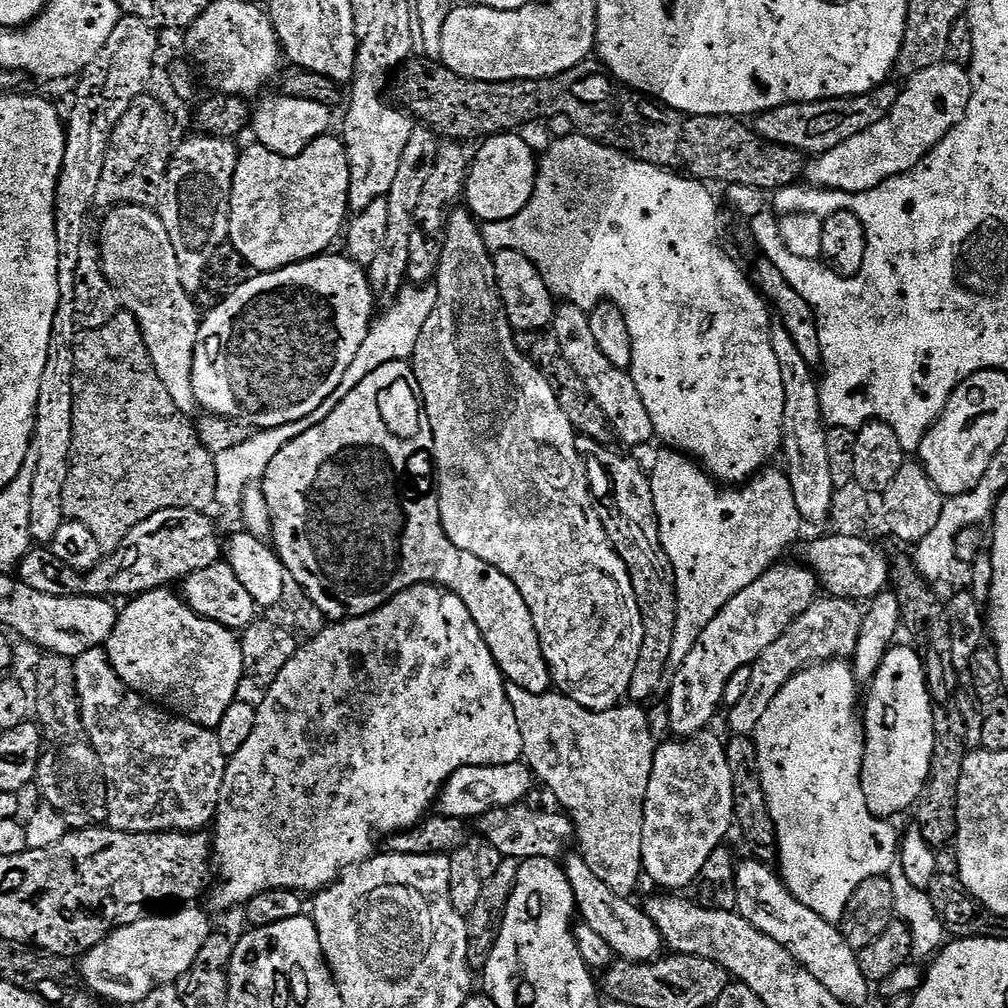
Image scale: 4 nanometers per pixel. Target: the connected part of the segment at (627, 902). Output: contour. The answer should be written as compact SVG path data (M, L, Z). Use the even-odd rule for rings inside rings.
M573 854L568 861L563 861L562 867L576 899L579 919L592 927L604 941L610 942L619 959L647 962L657 959L665 951L664 940L643 907L639 903L631 904L633 901L629 897L614 894L614 890L610 890L610 886L599 880L590 866L586 866L583 856Z

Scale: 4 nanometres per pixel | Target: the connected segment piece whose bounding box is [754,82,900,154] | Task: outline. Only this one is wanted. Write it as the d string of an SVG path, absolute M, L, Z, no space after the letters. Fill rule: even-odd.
M895 83L880 84L874 90L857 96L843 96L837 100L819 100L813 104L783 104L755 117L756 133L775 144L790 146L805 154L819 154L834 150L842 142L870 130L874 122L882 122L896 105L900 88Z

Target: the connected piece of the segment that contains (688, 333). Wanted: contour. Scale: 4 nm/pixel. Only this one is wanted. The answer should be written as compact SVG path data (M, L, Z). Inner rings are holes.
M571 134L572 136L564 136L561 140L556 140L548 148L548 153L541 155L538 160L536 170L536 185L534 186L533 196L527 202L525 208L520 213L514 214L513 217L504 221L490 221L483 225L482 231L484 234L484 245L488 247L489 252L495 254L506 250L514 250L521 252L526 258L530 258L530 262L542 274L542 278L546 282L546 286L553 294L553 297L559 298L561 301L573 304L585 310L597 308L602 303L611 302L618 306L618 310L622 310L622 314L626 318L626 326L630 326L630 338L632 339L632 366L630 375L634 386L638 390L640 400L646 406L646 414L650 414L650 422L652 423L652 431L658 437L661 436L665 440L665 445L671 446L673 449L679 450L693 458L702 465L705 472L709 476L720 482L747 482L761 471L769 463L768 460L772 455L781 451L784 443L783 436L783 408L786 406L786 394L783 393L781 367L778 366L778 361L774 356L774 349L771 345L771 334L769 332L770 323L770 308L766 303L765 297L754 287L753 281L744 277L744 272L724 253L724 248L716 239L719 238L720 232L716 229L716 200L712 197L712 192L707 183L691 179L683 174L677 174L668 171L667 168L659 168L658 166L650 166L641 160L635 160L632 156L626 156L623 152L619 152L616 148L608 148L605 144L599 144L597 140L591 140L588 136L579 134Z

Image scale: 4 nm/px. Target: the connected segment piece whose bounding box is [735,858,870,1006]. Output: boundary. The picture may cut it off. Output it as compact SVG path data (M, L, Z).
M755 858L747 859L741 859L736 865L735 911L739 912L742 918L746 918L758 930L762 930L762 934L774 938L774 942L781 944L802 967L810 970L810 974L814 974L814 978L818 978L818 982L822 982L822 986L826 986L826 990L830 990L830 994L834 994L834 998L841 1000L845 1006L866 1003L870 982L864 977L860 969L857 949L852 948L846 942L846 938L840 933L839 927L826 922L826 918L814 914L814 910L810 910L810 906L802 906L802 902L793 898L788 887L784 885L784 881L769 865L761 864Z

